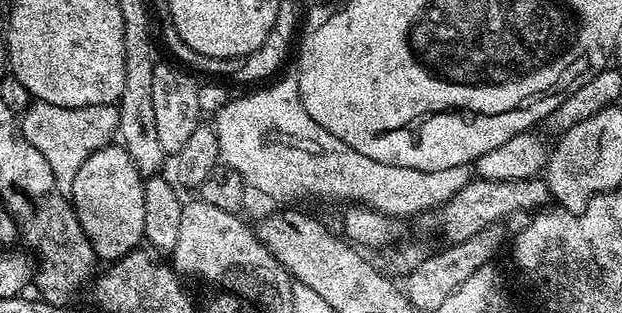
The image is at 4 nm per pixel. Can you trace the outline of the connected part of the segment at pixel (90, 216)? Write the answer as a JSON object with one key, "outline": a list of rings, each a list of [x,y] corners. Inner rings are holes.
{"outline":[[[119,143],[107,144],[102,150],[90,154],[82,166],[78,166],[78,174],[74,174],[70,199],[78,218],[82,222],[82,230],[86,230],[86,238],[92,243],[97,257],[104,262],[122,260],[126,253],[137,251],[144,240],[144,182],[138,166],[130,158],[130,154]]]}

